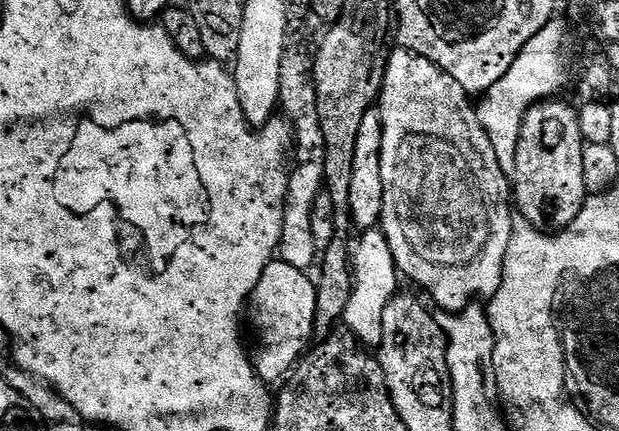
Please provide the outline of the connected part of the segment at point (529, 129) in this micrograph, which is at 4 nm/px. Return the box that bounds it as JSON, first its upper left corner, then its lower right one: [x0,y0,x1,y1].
[513,99,589,231]

